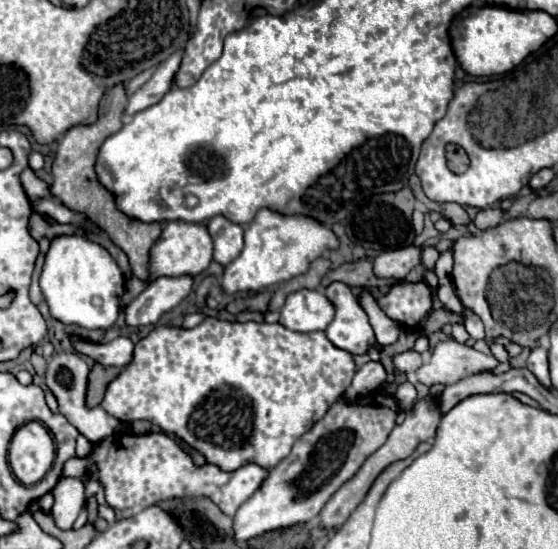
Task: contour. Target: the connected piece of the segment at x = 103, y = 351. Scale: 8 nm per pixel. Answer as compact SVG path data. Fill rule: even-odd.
M70 335L72 345L76 347L76 351L92 357L94 361L98 361L100 365L116 365L116 367L124 367L130 363L132 359L132 349L134 343L128 337L116 337L110 343L94 343L90 339L82 339L78 335Z

